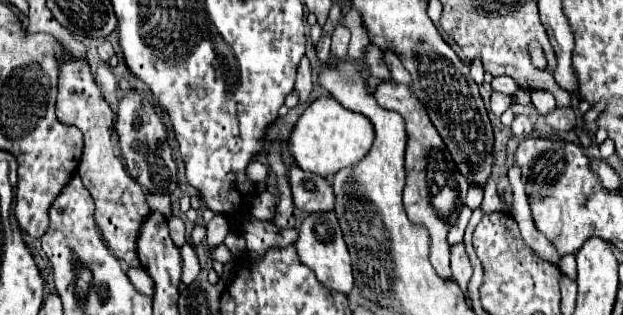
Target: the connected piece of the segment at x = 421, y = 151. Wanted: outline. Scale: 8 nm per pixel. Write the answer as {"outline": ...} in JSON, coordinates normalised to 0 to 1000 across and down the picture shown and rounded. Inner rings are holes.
{"outline":[[[616,257],[607,270],[604,295],[600,295],[604,321],[626,352],[636,352],[648,371],[652,384],[652,416],[655,416],[655,467],[652,467],[652,594],[648,594],[648,657],[655,689],[671,708],[681,714],[690,733],[690,829],[700,854],[700,867],[719,892],[726,886],[722,867],[722,778],[716,765],[719,746],[719,721],[729,714],[729,702],[735,695],[735,663],[742,657],[742,638],[748,625],[751,606],[751,581],[748,568],[735,549],[722,486],[716,479],[713,448],[706,441],[703,416],[697,410],[693,384],[684,365],[684,346],[677,340],[677,327],[671,327],[671,308],[658,289],[658,270],[648,263],[632,263],[632,257]],[[716,581],[735,581],[735,594],[729,594],[732,606],[732,644],[738,638],[738,651],[732,651],[732,663],[719,670],[716,683],[706,676],[706,663],[697,657],[697,625],[706,613],[706,600]]]}

